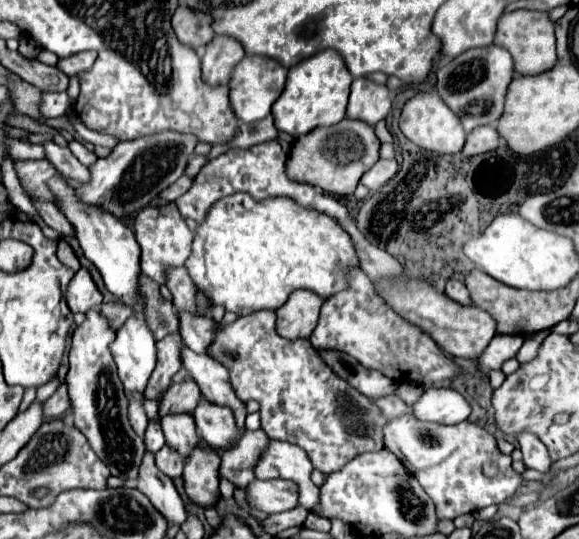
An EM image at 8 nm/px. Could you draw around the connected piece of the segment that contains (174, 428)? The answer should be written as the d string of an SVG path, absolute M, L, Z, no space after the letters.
M179 414L179 416L163 416L161 418L161 430L165 434L165 440L171 448L175 448L183 458L191 454L195 448L199 436L195 430L195 422L191 414Z

